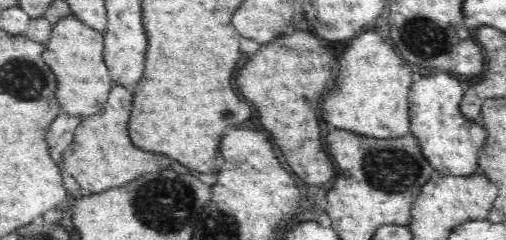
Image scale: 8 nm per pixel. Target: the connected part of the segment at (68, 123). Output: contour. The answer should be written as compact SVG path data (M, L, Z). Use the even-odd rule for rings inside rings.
M65 110L65 112L59 112L59 118L55 120L55 124L49 126L47 142L51 144L51 156L58 164L61 163L63 152L72 143L75 131L82 120L83 117L73 116Z

